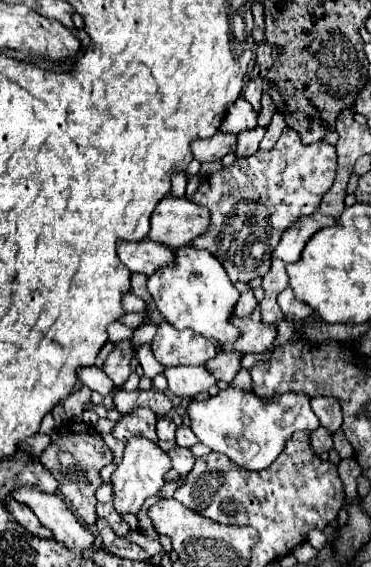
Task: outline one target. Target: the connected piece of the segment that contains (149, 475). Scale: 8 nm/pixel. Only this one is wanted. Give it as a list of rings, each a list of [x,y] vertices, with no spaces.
[[[132,438],[132,440],[128,440],[126,448],[124,448],[122,462],[116,466],[116,470],[112,474],[114,508],[120,514],[122,512],[138,514],[138,510],[144,504],[144,500],[150,494],[158,494],[160,488],[166,484],[164,476],[166,476],[166,472],[170,468],[172,468],[172,460],[168,458],[168,454],[158,444],[152,444],[152,440],[144,440],[144,438]]]

